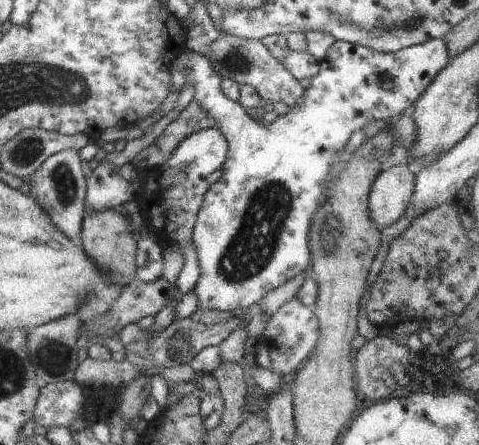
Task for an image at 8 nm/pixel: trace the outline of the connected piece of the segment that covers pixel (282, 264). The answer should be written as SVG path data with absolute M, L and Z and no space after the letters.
M434 38L421 44L416 44L407 48L399 49L392 52L380 52L369 47L356 45L356 43L350 43L344 40L336 40L330 49L326 52L325 58L319 62L318 75L311 77L312 81L310 87L304 90L304 95L301 97L301 101L294 107L289 107L290 110L284 115L279 115L272 123L263 123L250 118L250 115L246 110L236 101L228 99L221 89L221 79L223 75L218 71L214 71L212 63L208 61L208 58L203 55L198 55L192 51L187 51L190 55L188 57L188 67L186 67L186 81L192 83L194 87L194 97L198 101L198 105L208 113L208 115L216 121L217 128L223 133L227 143L228 151L226 154L226 161L221 167L222 176L220 179L210 185L208 191L205 193L202 207L197 213L196 223L193 231L194 245L197 249L197 263L200 267L200 279L196 282L195 289L193 290L198 297L198 310L222 310L224 312L231 312L236 307L251 308L252 306L259 305L260 301L264 300L264 297L274 291L276 287L280 287L283 283L286 283L289 279L294 279L302 275L304 271L309 271L310 268L310 246L308 243L309 224L311 218L315 213L315 210L320 205L323 199L324 187L330 179L330 173L334 169L334 163L336 163L336 155L338 151L347 145L350 135L358 129L362 129L366 123L370 121L387 121L390 119L401 117L408 109L415 104L415 101L428 89L428 86L432 83L433 79L448 65L450 56L448 56L448 50L446 44L442 38Z

